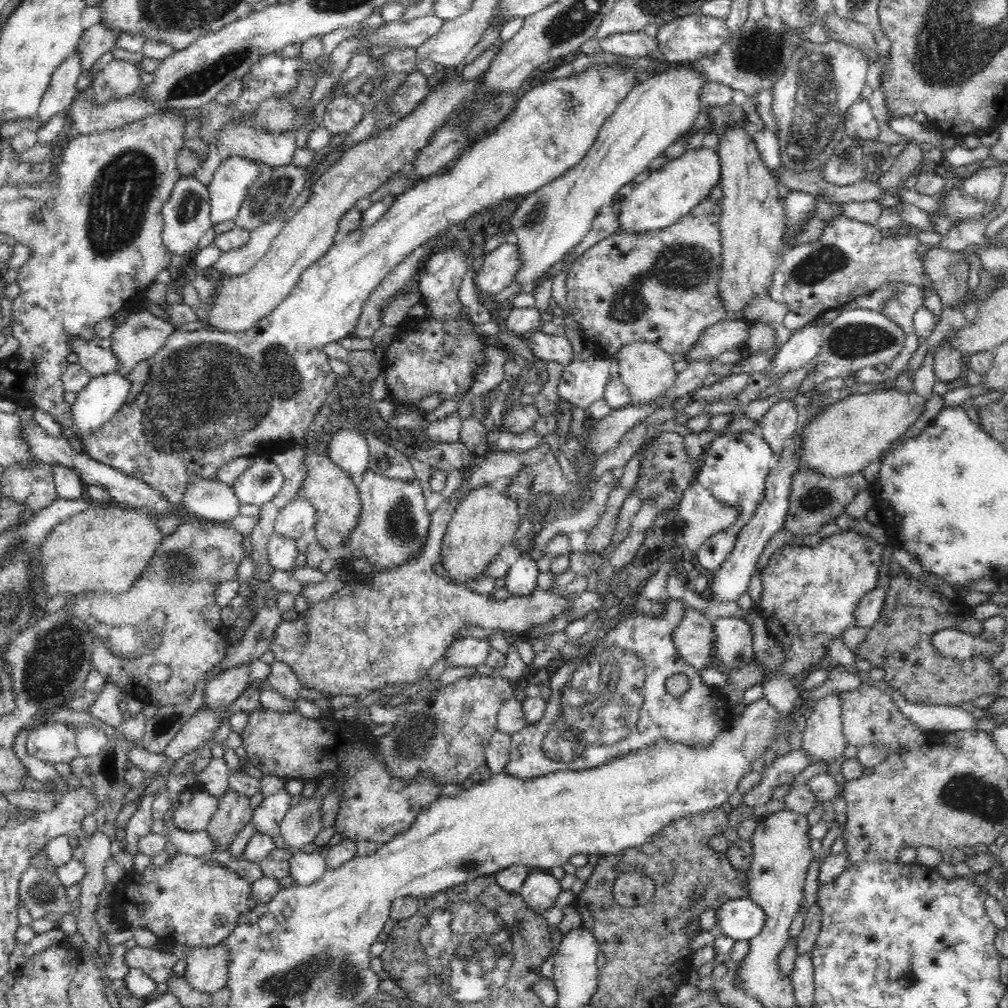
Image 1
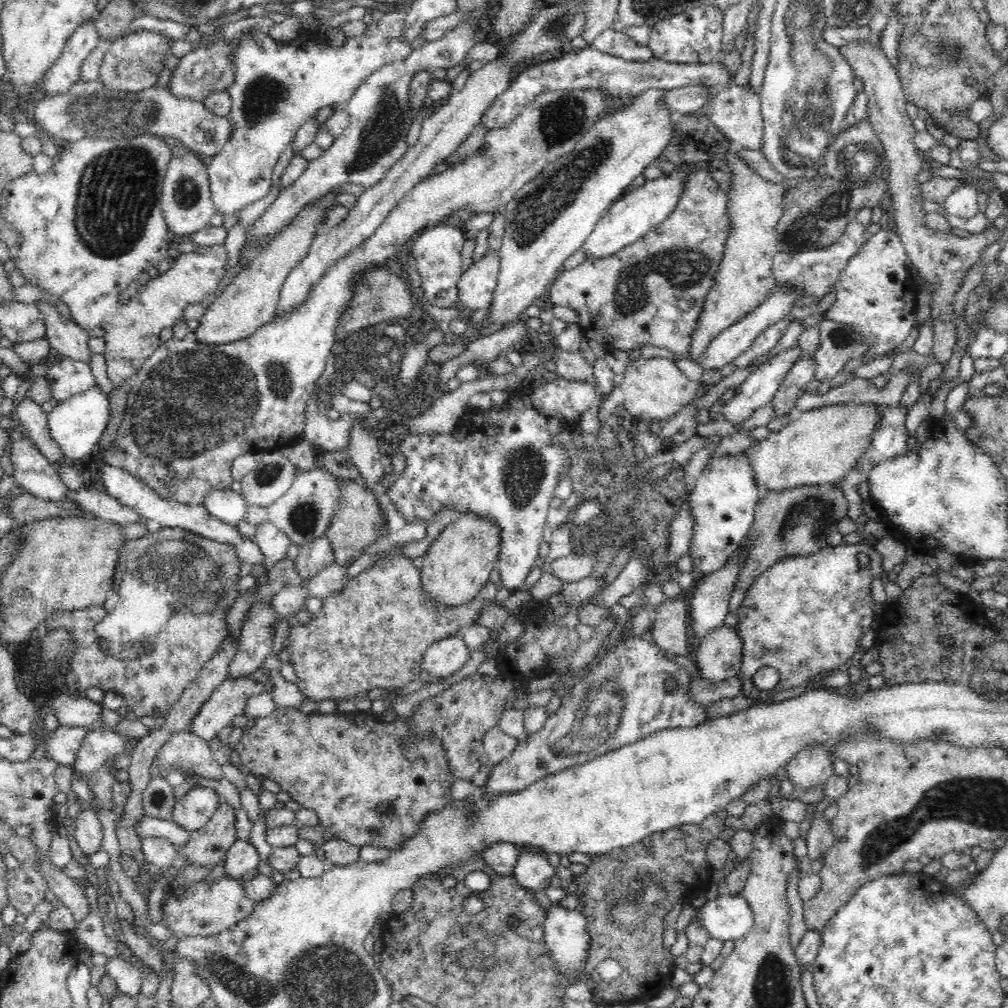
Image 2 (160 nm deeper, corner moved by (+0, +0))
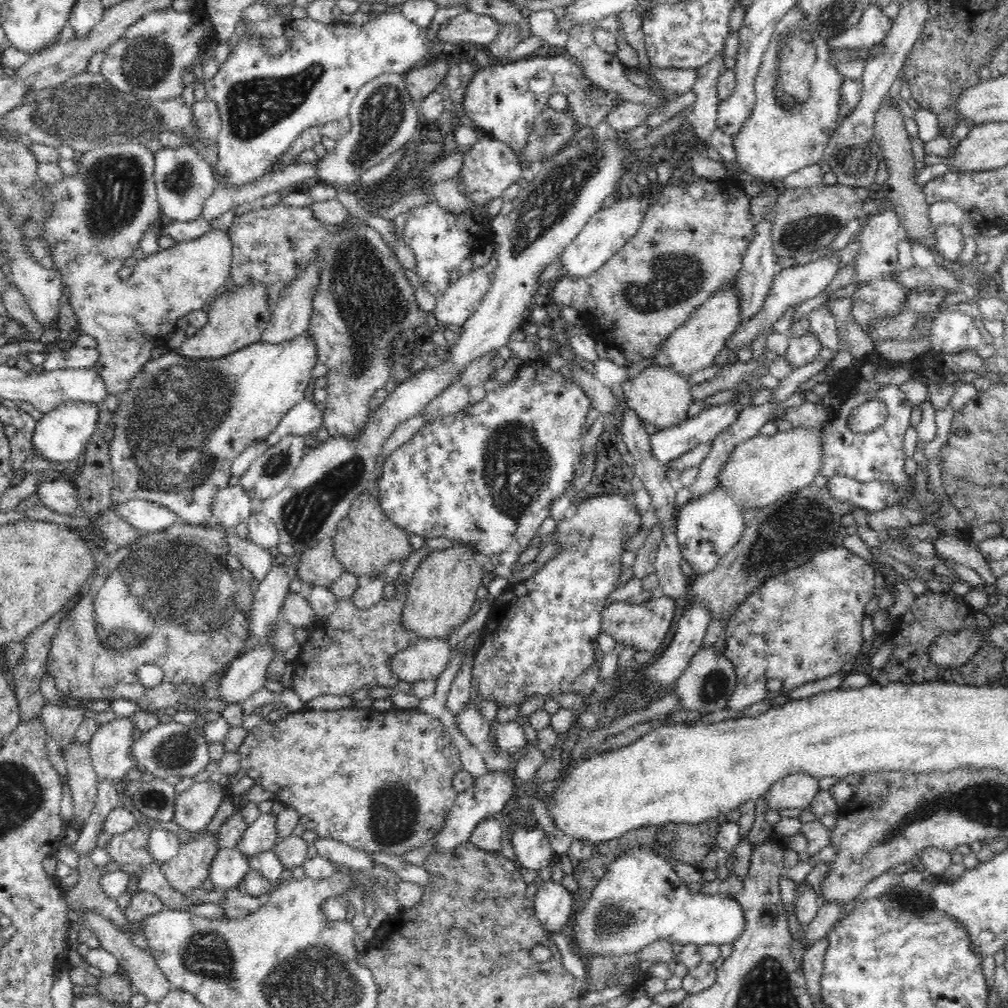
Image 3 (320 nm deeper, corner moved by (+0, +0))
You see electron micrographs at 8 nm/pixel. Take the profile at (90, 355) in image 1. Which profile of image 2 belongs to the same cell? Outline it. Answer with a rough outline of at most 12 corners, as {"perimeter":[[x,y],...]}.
{"perimeter":[[36,302],[63,358],[90,362],[88,332],[52,302]]}

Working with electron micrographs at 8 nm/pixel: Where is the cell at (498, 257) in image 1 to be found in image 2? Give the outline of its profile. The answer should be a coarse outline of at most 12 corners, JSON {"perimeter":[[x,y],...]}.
{"perimeter":[[500,252],[463,272],[458,309],[464,317],[487,308],[500,274]]}

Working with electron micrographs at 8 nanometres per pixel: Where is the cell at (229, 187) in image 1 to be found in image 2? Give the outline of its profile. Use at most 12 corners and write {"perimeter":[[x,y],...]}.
{"perimeter":[[407,7],[334,46],[316,28],[236,34],[234,125],[208,167],[214,208],[266,196],[326,106],[406,60]]}

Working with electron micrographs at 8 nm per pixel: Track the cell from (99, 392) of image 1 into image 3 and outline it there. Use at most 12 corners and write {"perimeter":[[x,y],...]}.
{"perimeter":[[68,402],[37,415],[33,448],[53,463],[76,460],[100,410]]}

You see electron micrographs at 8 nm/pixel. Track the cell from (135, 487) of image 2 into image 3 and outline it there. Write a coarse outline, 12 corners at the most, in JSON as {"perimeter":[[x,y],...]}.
{"perimeter":[[235,527],[226,529],[228,552],[237,556],[263,581],[272,566],[274,552],[249,538],[239,538]]}

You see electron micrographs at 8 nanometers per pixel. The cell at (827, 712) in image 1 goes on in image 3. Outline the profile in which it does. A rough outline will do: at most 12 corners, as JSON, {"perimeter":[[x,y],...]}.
{"perimeter":[[795,773],[766,793],[772,810],[809,808],[819,781]]}

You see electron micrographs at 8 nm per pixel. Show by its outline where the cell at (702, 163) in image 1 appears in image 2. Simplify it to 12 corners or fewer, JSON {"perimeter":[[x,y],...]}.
{"perimeter":[[686,164],[615,200],[580,248],[613,256],[666,220]]}

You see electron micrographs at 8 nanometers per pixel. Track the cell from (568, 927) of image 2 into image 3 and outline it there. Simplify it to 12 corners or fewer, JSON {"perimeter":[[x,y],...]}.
{"perimeter":[[552,879],[533,898],[547,933],[572,924],[573,894]]}

